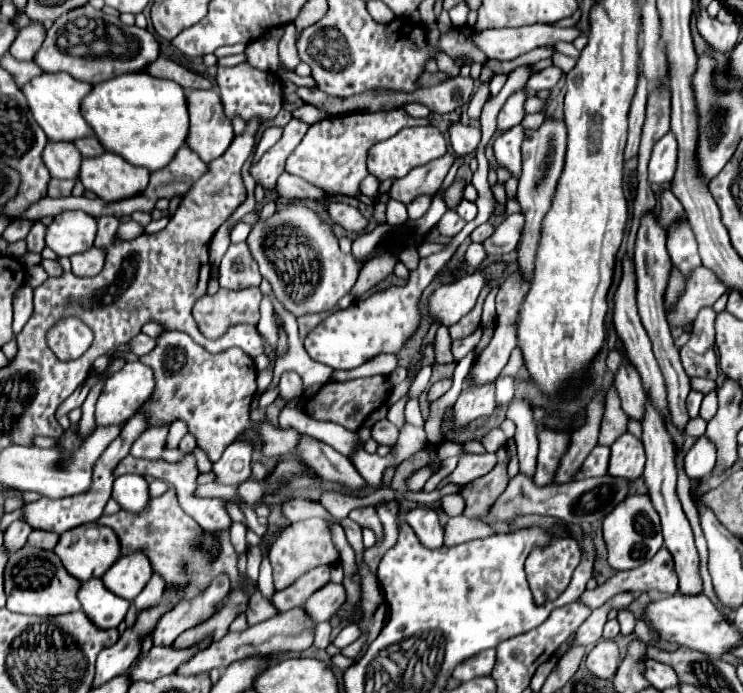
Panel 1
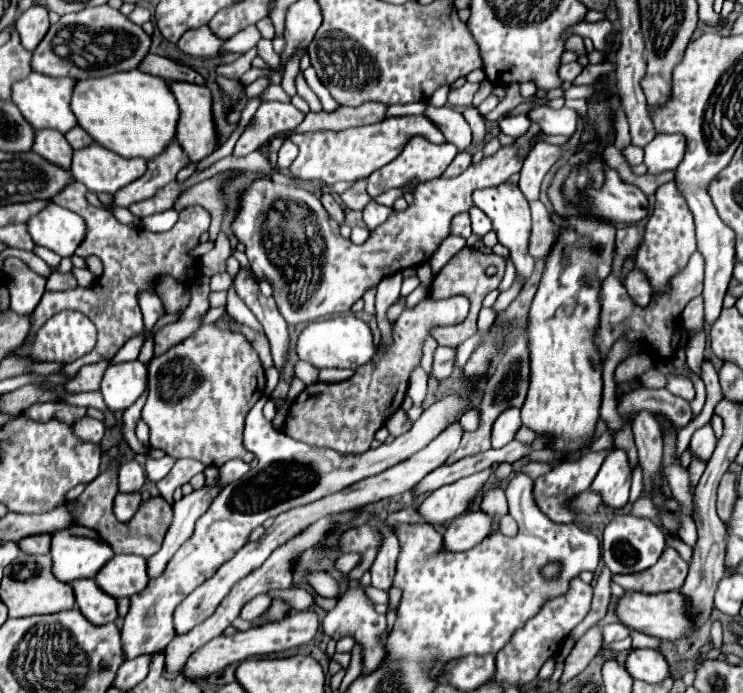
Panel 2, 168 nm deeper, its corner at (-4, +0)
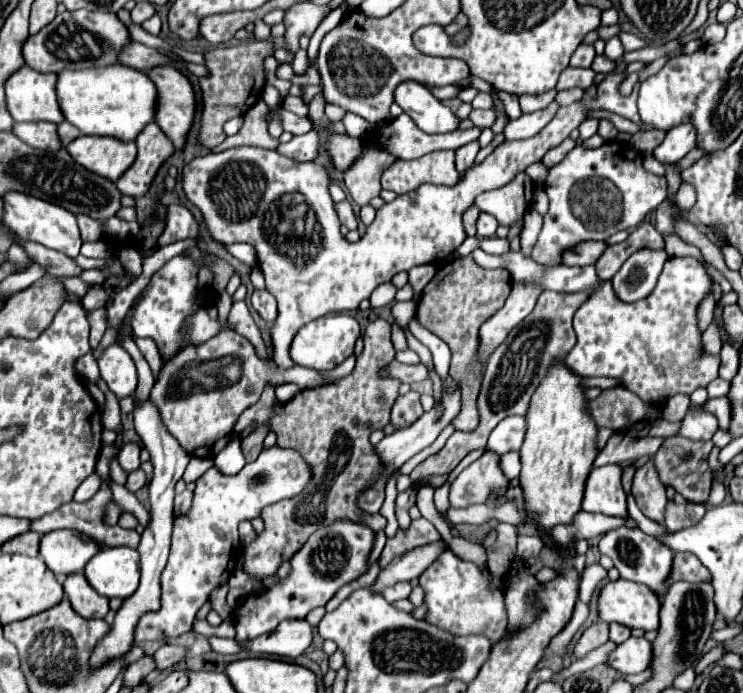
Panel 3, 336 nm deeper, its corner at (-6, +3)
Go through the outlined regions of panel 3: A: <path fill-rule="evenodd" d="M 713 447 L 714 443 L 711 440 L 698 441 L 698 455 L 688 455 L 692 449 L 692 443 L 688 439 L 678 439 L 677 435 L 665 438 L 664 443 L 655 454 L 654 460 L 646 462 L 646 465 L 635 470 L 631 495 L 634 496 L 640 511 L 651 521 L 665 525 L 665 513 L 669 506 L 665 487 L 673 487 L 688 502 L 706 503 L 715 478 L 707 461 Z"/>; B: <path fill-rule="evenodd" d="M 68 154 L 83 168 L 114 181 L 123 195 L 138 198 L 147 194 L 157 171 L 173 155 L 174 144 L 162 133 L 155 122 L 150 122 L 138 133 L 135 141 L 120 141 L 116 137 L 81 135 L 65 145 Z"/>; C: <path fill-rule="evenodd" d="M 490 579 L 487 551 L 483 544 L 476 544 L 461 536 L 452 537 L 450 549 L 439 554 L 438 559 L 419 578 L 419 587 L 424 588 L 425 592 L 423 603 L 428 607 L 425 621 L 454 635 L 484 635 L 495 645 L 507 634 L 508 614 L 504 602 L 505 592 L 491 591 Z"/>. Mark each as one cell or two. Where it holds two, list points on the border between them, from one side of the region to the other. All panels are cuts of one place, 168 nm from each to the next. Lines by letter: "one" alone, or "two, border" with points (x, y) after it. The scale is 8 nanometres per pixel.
A: two, border (653, 461), (653, 467), (658, 479), (664, 487)
B: two, border (135, 141), (135, 157), (115, 182)
C: two, border (449, 549), (460, 558), (473, 562), (482, 570), (486, 570)

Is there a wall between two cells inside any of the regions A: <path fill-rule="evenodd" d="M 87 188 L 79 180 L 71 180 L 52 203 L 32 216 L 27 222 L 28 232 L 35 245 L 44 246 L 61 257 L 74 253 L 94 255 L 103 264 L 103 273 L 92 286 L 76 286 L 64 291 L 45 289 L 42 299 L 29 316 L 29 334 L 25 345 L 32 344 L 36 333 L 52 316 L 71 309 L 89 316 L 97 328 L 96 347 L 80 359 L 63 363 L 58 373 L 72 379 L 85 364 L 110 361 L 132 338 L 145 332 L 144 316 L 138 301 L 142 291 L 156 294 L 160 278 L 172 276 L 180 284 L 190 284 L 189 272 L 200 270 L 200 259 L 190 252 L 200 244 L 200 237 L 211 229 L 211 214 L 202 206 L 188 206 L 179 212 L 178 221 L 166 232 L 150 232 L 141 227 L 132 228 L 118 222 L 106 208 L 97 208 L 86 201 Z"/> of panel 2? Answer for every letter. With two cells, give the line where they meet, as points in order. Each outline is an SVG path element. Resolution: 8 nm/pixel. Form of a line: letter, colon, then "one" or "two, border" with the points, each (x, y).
A: two, border (52, 203), (75, 211), (84, 220), (86, 226), (85, 235), (76, 249), (77, 252)

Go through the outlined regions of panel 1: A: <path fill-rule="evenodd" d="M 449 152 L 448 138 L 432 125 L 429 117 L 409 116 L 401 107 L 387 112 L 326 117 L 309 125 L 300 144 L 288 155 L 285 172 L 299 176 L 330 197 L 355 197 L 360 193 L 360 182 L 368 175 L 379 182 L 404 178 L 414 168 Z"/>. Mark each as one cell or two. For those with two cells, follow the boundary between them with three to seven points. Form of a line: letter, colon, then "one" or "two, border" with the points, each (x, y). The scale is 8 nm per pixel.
A: two, border (431, 125), (407, 126), (388, 139), (378, 141), (368, 151), (366, 168), (369, 174)

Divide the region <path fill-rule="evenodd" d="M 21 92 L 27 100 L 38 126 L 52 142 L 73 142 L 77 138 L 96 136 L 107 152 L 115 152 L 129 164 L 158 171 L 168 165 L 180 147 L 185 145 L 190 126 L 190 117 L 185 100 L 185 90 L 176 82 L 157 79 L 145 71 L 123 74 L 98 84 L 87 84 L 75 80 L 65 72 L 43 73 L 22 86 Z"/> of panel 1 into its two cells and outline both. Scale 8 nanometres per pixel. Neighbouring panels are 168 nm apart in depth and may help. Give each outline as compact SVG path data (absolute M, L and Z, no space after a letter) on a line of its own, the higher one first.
M145 71L91 85L80 108L93 136L105 151L115 152L129 164L147 168L150 172L165 168L188 137L190 117L185 90L176 82L157 79Z
M65 72L43 73L22 86L21 92L27 100L38 126L44 130L52 142L73 142L77 138L93 135L92 128L86 123L80 112L82 99L88 95L91 84L75 80Z

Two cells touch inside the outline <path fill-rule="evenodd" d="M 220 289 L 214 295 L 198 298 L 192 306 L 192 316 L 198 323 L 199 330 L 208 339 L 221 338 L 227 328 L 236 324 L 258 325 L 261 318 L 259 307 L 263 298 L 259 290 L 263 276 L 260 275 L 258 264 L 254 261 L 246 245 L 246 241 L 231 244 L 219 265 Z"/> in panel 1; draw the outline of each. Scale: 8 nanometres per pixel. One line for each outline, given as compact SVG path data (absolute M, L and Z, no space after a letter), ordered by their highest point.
M246 241L231 244L219 265L220 287L237 289L260 287L263 276L260 275L258 264L254 261L246 245Z
M221 287L214 295L198 298L191 312L202 334L208 339L218 339L232 325L258 325L262 298L259 287L237 291Z

